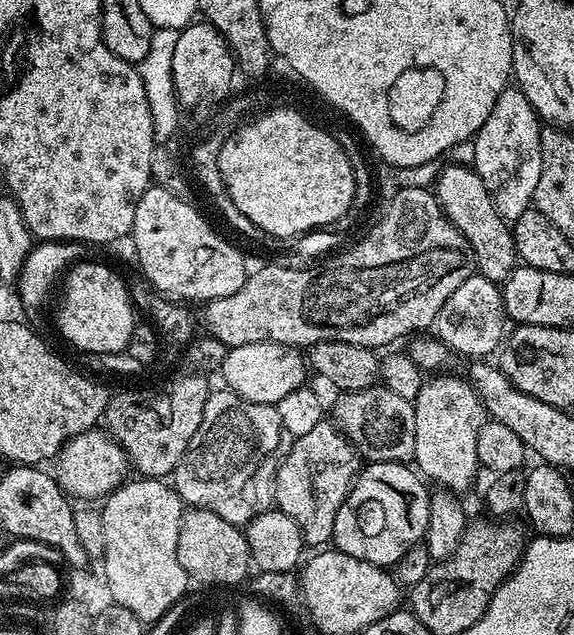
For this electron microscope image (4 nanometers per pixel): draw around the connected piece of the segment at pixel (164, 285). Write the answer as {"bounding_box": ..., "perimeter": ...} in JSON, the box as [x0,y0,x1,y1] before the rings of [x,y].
{"bounding_box":[129,186,249,302],"perimeter":[[[158,186],[147,188],[137,202],[137,214],[133,218],[129,233],[130,239],[135,239],[135,256],[139,259],[148,282],[159,291],[156,293],[166,294],[183,302],[206,302],[237,294],[237,290],[243,288],[243,283],[249,275],[247,260],[225,237],[215,233],[214,226],[192,204],[190,199],[182,200],[176,194],[171,194],[168,189]]]}

